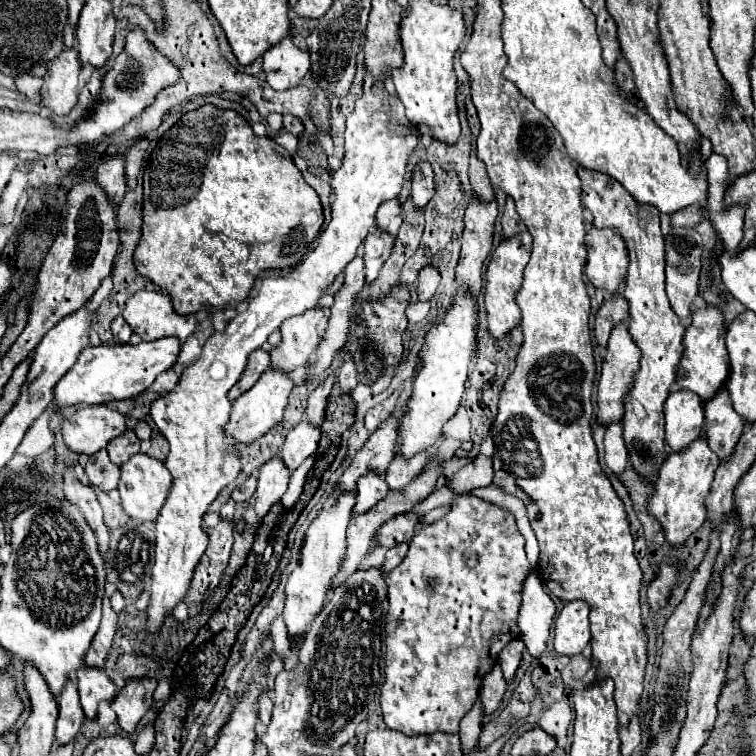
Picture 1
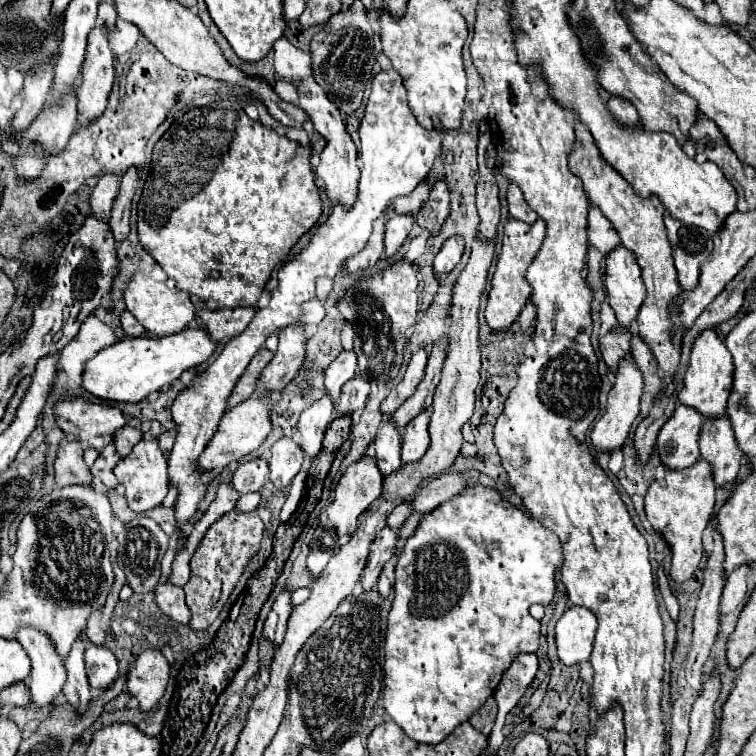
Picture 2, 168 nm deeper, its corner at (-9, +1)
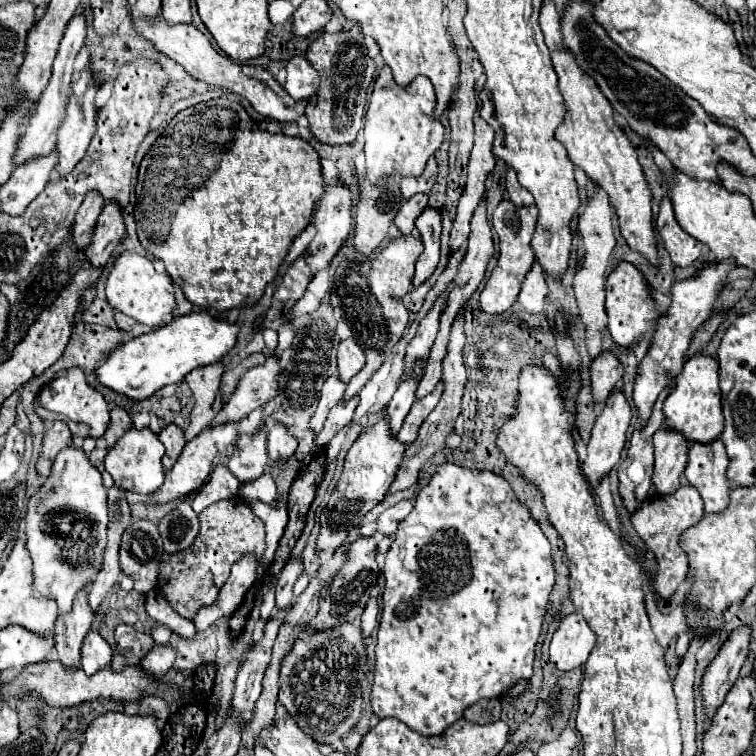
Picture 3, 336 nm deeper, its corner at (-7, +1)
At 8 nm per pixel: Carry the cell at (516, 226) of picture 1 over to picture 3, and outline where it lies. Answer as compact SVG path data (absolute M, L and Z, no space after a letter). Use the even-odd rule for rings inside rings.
M513 168L507 170L507 182L505 182L505 186L507 186L507 196L509 196L509 200L513 200L517 208L521 208L521 206L531 206L531 204L533 204L533 196L517 182L517 174L515 174Z

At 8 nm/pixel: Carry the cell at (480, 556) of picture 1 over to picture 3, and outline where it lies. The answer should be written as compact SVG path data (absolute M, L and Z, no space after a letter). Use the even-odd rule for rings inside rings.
M445 464L439 466L433 478L421 488L421 492L415 498L413 512L401 520L401 526L395 534L395 540L387 552L385 560L385 590L383 590L383 616L379 624L377 634L377 646L375 646L375 674L373 674L373 688L371 688L371 706L373 712L379 718L397 718L405 722L411 730L425 734L425 736L437 736L447 726L463 718L463 712L473 706L481 698L497 698L513 686L519 678L529 678L533 674L533 660L535 660L535 646L541 634L541 624L547 612L549 594L555 584L555 568L551 560L551 546L545 534L541 532L535 518L529 514L529 510L517 502L509 482L505 482L501 476L493 472L481 472L479 476L473 476L467 468L461 468L457 464Z

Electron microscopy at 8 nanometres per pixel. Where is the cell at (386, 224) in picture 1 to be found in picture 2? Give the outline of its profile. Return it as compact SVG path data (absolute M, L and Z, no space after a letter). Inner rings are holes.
M423 180L411 194L405 194L405 196L395 198L393 210L397 214L417 214L419 212L419 206L423 206L423 202L427 202L429 192L431 192L431 188L429 188L427 180Z

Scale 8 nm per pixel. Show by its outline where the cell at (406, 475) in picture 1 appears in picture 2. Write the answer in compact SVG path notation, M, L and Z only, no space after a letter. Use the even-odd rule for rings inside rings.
M431 408L423 410L419 416L415 416L405 426L403 446L401 446L401 460L403 462L415 462L427 452L427 446L429 446L429 434L427 434L429 418L431 418Z

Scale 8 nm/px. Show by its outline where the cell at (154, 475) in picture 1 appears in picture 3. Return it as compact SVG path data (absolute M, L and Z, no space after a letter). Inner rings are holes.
M131 428L107 454L105 458L105 470L113 476L115 484L121 486L123 490L141 494L141 496L149 496L153 492L157 492L163 484L163 466L161 466L161 458L165 454L163 444L159 442L157 434L153 434L149 428L143 430L135 430Z

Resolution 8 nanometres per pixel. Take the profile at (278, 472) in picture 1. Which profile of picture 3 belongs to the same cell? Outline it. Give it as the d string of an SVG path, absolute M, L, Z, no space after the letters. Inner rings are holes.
M273 424L267 436L267 452L269 458L275 462L287 462L289 458L295 456L297 450L297 440L287 432L283 424Z

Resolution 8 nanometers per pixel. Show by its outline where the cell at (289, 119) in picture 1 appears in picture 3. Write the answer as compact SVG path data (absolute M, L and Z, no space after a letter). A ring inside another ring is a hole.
M157 18L155 22L145 22L145 20L137 20L133 22L135 32L139 32L143 38L147 38L149 42L153 42L153 46L167 54L171 60L175 60L177 64L181 64L193 78L207 82L211 86L221 86L227 88L235 94L241 94L243 98L247 98L253 108L271 120L277 120L281 124L285 122L295 122L299 116L303 116L305 112L305 102L295 102L281 86L279 82L261 66L251 66L251 64L241 64L235 62L231 58L223 58L207 40L207 36L197 30L191 24L177 24L177 26L169 26L163 18Z

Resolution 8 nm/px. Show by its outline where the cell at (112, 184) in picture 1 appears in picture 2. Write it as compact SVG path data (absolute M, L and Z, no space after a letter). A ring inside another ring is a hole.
M105 174L99 178L97 186L93 188L91 196L89 196L89 206L91 206L91 214L101 220L107 222L107 218L111 216L111 202L115 200L115 194L119 192L119 178Z

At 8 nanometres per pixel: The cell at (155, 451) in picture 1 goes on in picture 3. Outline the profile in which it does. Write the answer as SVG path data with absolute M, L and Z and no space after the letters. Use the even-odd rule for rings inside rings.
M171 424L171 426L165 426L165 428L159 432L159 440L161 440L163 446L165 446L163 466L165 466L165 468L171 468L171 466L177 462L181 450L183 450L183 446L185 446L183 430L181 430L179 426L173 426L173 424Z

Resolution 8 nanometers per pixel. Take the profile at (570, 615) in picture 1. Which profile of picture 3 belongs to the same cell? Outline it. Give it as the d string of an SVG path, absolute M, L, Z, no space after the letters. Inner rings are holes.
M579 612L561 618L551 638L551 662L559 670L581 668L595 646L595 634Z

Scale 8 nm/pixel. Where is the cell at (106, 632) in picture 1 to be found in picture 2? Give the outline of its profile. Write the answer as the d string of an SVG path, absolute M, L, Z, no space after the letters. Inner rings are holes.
M111 552L111 560L113 560L113 572L115 572L115 582L107 594L107 600L105 600L105 606L97 612L91 612L89 620L87 620L87 638L93 642L93 644L99 644L103 646L105 644L105 634L109 630L109 624L111 624L111 614L113 614L113 608L115 604L119 602L119 590L121 586L125 584L125 574L123 570L119 568L117 564L117 554Z

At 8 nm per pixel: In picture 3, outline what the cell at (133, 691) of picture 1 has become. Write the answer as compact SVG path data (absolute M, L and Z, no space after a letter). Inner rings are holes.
M155 644L153 650L149 650L149 654L145 656L145 662L141 662L141 670L151 678L161 680L169 672L173 662L175 662L175 648Z

